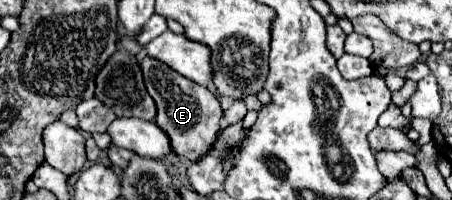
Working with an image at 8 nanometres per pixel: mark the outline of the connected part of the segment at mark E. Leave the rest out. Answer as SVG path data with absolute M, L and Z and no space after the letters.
M144 58L142 60L142 72L144 82L148 88L148 94L156 102L156 126L170 138L170 146L174 156L178 156L180 162L194 164L202 156L206 156L214 142L218 140L218 132L222 130L222 108L216 98L206 86L198 86L196 82L190 82L188 78L182 78L182 74L174 74L168 66L162 66L156 58Z

